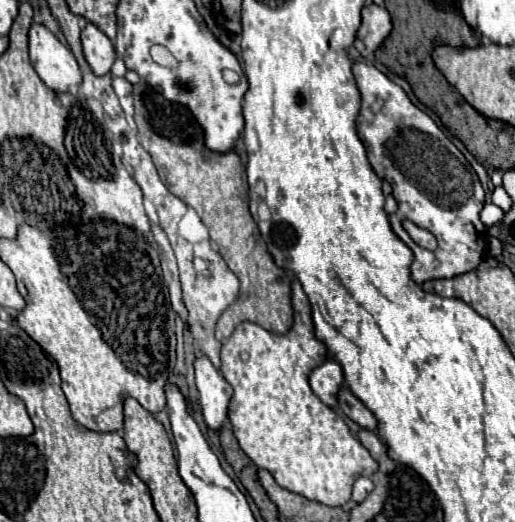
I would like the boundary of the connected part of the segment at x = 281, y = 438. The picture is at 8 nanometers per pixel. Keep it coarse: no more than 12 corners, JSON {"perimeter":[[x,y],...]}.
{"perimeter":[[292,280],[288,334],[222,344],[232,432],[282,488],[344,506],[378,464],[312,392],[328,350]]}

